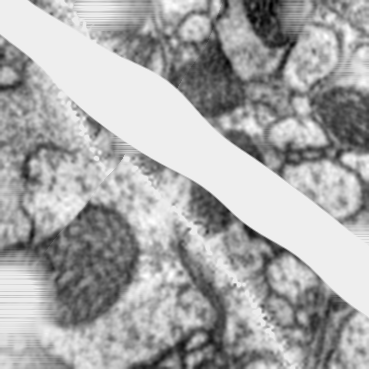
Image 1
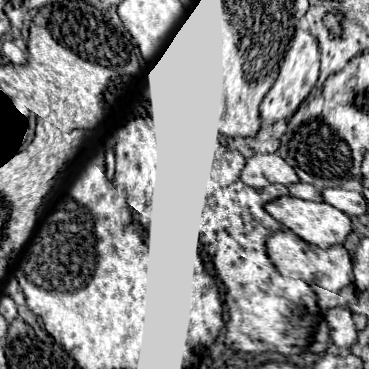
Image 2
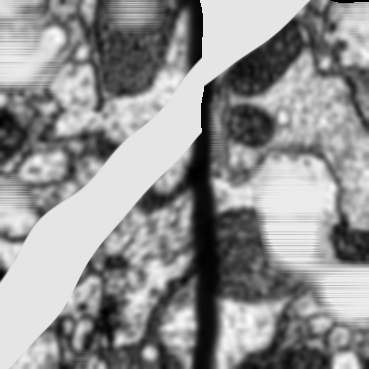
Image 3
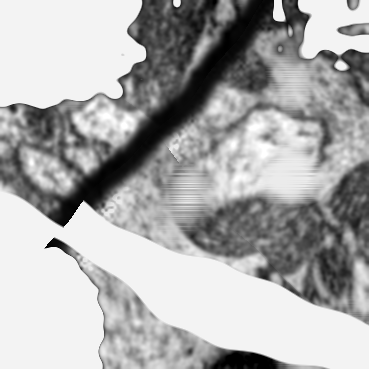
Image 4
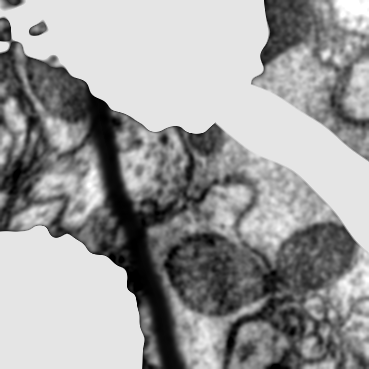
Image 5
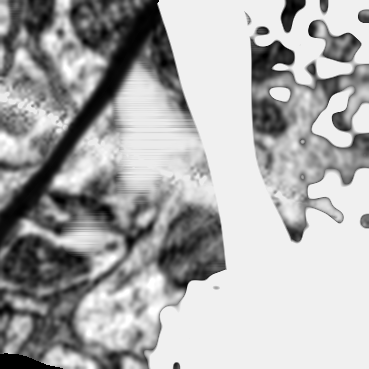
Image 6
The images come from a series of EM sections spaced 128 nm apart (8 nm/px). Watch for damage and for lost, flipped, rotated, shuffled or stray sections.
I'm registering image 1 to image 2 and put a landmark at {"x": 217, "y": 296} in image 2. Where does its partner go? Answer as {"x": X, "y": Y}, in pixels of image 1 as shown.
{"x": 216, "y": 307}

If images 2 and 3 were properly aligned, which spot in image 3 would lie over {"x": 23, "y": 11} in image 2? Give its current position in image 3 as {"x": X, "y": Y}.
{"x": 315, "y": 21}

